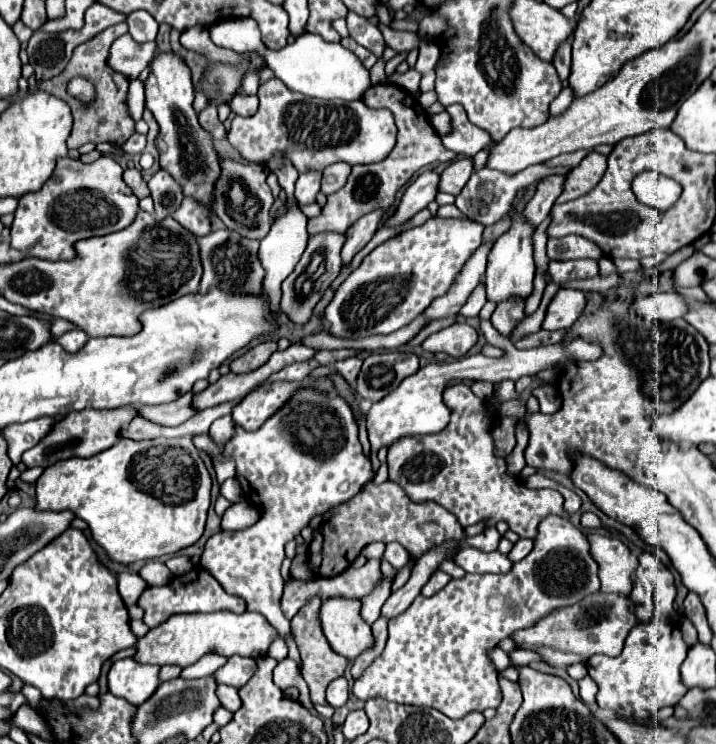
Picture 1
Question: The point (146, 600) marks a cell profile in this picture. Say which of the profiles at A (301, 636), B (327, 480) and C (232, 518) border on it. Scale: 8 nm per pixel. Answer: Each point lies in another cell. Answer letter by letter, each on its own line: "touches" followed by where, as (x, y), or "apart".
A: apart
B: touches (223, 587)
C: apart

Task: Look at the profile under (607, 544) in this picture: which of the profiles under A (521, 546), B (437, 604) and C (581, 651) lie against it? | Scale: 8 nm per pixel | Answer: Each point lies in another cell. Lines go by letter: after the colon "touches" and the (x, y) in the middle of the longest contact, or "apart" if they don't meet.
A: apart
B: touches (595, 561)
C: touches (614, 593)

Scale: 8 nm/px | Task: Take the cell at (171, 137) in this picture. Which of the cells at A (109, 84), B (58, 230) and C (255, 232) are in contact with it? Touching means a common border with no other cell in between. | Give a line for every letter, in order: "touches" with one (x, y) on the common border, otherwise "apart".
A: apart
B: apart
C: touches (215, 184)

